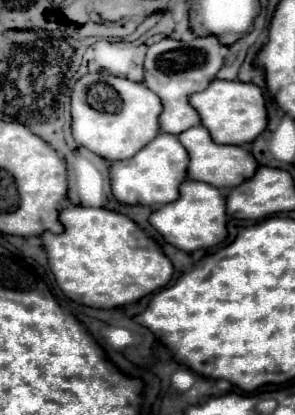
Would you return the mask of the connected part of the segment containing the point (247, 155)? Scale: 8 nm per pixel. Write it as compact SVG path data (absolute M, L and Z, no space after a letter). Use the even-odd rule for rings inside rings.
M202 125L192 127L184 133L178 135L180 143L186 147L190 153L190 163L188 163L188 177L196 181L210 183L218 189L232 189L232 185L240 185L240 181L248 181L252 173L258 169L258 161L246 147L236 147L236 145L216 145Z

